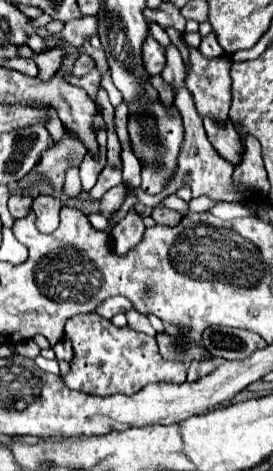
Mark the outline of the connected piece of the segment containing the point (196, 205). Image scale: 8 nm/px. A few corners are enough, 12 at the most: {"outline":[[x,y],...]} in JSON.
{"outline":[[207,197],[191,199],[183,217],[195,211],[207,211],[215,201]]}

